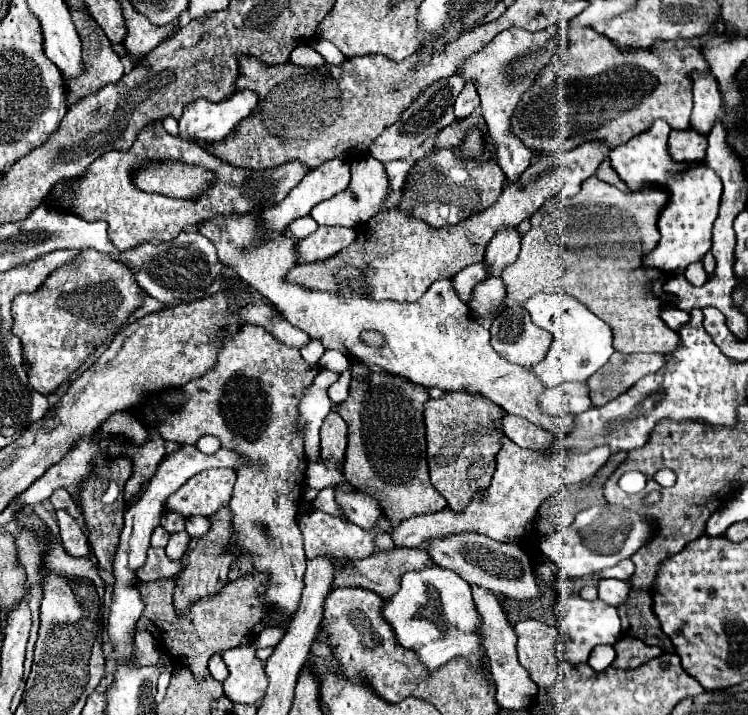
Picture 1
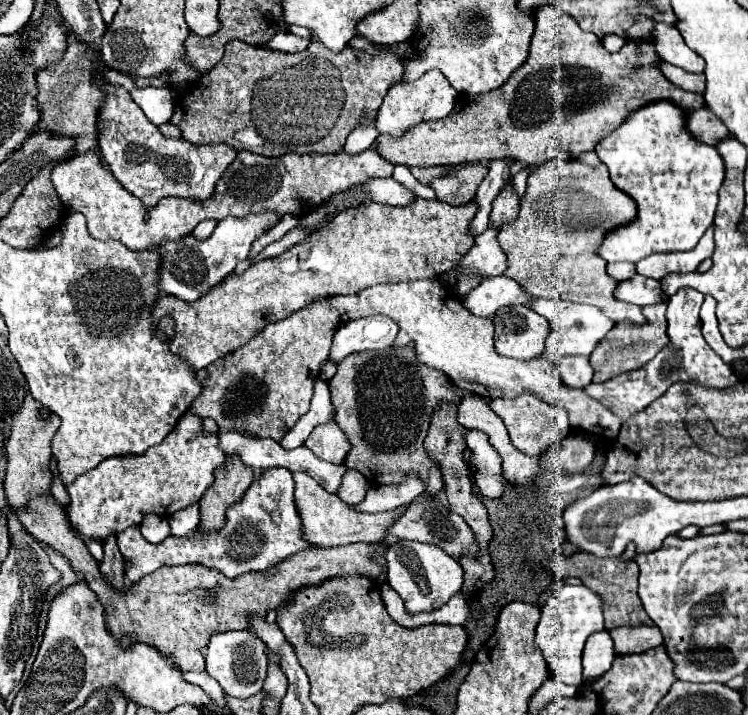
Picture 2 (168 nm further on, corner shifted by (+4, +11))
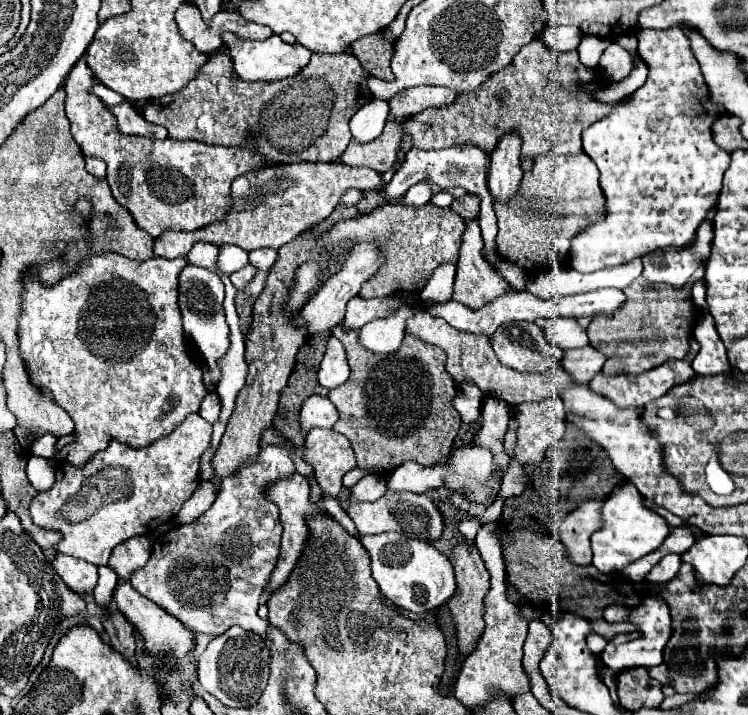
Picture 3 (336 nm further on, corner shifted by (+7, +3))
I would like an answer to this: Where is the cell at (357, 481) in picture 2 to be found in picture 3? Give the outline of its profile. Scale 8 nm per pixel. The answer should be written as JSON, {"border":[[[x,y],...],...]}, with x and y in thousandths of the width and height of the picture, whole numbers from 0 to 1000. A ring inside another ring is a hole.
{"border":[[[459,684],[451,692],[453,703],[464,706],[464,720],[472,726],[475,737],[483,748],[507,748],[517,743],[531,743],[544,751],[555,751],[568,759],[579,759],[590,754],[592,745],[592,720],[582,709],[582,703],[571,692],[555,692],[555,690],[525,690],[517,687],[507,701],[501,703],[480,703],[480,701],[464,701],[464,684]]]}

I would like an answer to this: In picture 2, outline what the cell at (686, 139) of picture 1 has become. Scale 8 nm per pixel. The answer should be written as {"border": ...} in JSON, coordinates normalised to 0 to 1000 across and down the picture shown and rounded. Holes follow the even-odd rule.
{"border":[[[939,150],[928,158],[920,158],[917,175],[930,194],[939,194],[947,203],[960,203],[971,192],[979,192],[979,186],[971,180],[971,175],[965,175],[965,169],[960,169],[960,164],[955,164],[955,158],[949,158],[949,152],[944,152],[944,150]]]}

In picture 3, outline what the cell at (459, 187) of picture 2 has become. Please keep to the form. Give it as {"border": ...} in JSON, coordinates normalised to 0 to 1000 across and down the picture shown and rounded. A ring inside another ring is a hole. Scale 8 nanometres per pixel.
{"border":[[[622,270],[622,273],[611,276],[603,284],[603,295],[611,298],[611,301],[616,301],[622,309],[627,309],[627,306],[635,306],[640,301],[640,284],[643,284],[643,276],[640,273]]]}

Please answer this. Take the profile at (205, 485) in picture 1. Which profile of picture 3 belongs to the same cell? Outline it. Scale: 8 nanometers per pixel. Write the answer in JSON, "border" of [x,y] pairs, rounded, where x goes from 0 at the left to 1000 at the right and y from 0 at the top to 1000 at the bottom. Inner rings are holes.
{"border":[[[255,578],[229,608],[202,620],[199,625],[178,628],[148,617],[148,622],[138,634],[127,636],[111,656],[74,648],[74,678],[66,687],[49,690],[41,703],[44,731],[84,745],[84,757],[76,762],[79,773],[119,785],[124,790],[143,790],[148,771],[159,759],[191,745],[202,748],[213,734],[229,729],[239,717],[242,706],[261,690],[269,678],[269,636],[282,628],[282,608],[285,597],[266,578]]]}

